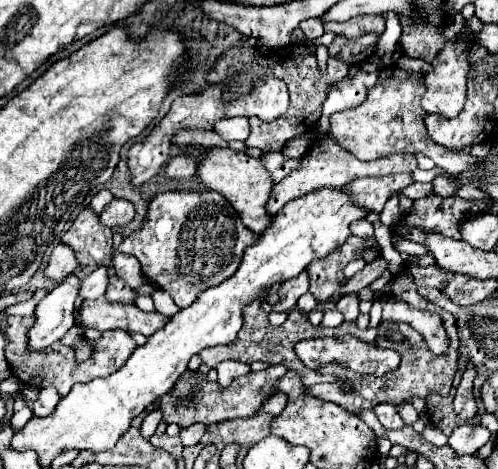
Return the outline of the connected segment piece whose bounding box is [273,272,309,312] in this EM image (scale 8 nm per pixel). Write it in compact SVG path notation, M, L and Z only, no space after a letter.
M301 272L301 276L283 282L281 288L279 288L281 300L279 300L277 306L273 306L273 310L275 312L289 312L289 310L293 310L297 300L299 300L299 296L307 294L307 290L309 290L309 274L307 272Z

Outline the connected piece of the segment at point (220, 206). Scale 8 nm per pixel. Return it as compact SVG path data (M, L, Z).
M175 190L151 198L143 226L131 232L117 250L135 256L143 276L157 288L165 290L179 308L187 308L203 290L219 286L233 276L241 264L243 250L255 242L257 234L245 228L225 196L213 190Z

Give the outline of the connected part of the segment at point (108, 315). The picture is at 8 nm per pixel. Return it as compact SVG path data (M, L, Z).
M103 296L97 300L85 300L81 306L81 318L85 326L97 328L101 332L119 328L127 332L141 332L145 336L151 336L169 322L167 316L155 310L143 312L135 304L109 302Z

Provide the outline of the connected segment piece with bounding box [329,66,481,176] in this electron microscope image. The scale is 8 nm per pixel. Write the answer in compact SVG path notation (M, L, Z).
M385 66L379 70L379 80L373 88L369 88L369 94L365 102L357 108L335 112L329 122L329 134L333 142L337 142L341 148L357 156L359 160L377 160L389 154L425 154L429 156L437 166L441 166L445 172L453 176L461 176L467 170L475 170L477 164L481 164L479 158L471 156L469 152L453 152L445 146L435 144L427 128L423 124L425 110L421 108L421 96L425 92L423 74L411 74L395 66Z

